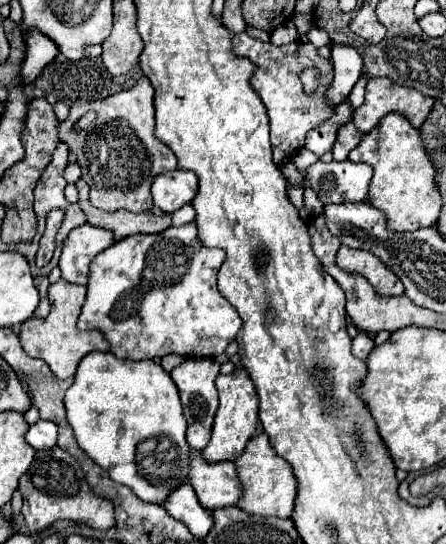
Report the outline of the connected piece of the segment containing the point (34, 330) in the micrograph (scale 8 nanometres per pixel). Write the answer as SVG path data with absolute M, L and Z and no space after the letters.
M59 280L55 284L49 286L49 300L51 300L51 312L47 318L29 318L29 322L25 322L25 326L21 326L19 338L21 338L21 346L25 348L25 352L31 358L41 358L49 364L49 368L53 370L53 374L61 380L71 378L77 370L79 360L93 352L93 350L101 350L107 352L109 350L109 342L105 342L107 338L103 334L99 334L99 330L79 330L77 328L77 318L79 312L83 308L85 302L85 286L77 286L77 284L69 284L65 280Z

